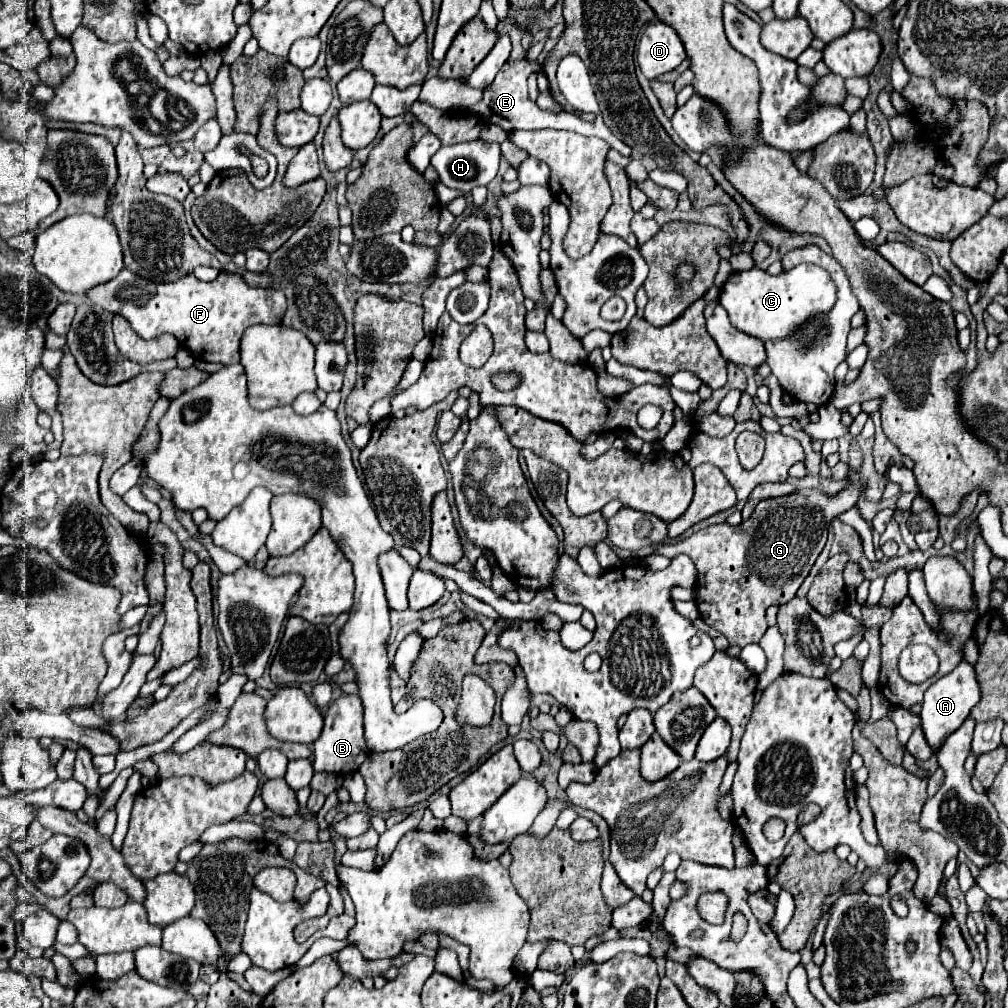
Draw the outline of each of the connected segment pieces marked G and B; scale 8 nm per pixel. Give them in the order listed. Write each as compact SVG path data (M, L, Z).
M855 482L835 496L827 496L821 490L797 490L783 498L769 498L759 502L751 518L739 526L707 526L689 538L659 546L655 554L685 554L695 562L699 572L695 590L703 622L727 636L731 646L743 648L759 642L765 634L765 610L773 604L781 606L795 596L827 542L831 520L853 508L861 494L863 486Z
M341 694L335 702L329 704L329 710L325 714L325 728L321 736L313 742L313 768L315 772L335 772L339 776L345 776L359 770L367 754L369 750L363 738L363 710L359 708L359 696Z

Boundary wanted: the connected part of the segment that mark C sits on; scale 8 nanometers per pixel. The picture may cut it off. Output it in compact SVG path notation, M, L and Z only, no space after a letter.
M799 264L793 270L769 276L765 270L751 268L747 272L737 272L729 276L727 284L721 288L719 304L727 310L731 324L763 342L783 340L803 328L807 322L825 316L837 300L837 286L825 268L815 264Z

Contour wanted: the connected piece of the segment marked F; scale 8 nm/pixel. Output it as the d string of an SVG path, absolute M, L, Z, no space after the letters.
M123 268L111 282L99 284L87 294L93 304L121 314L143 338L153 340L161 334L173 334L195 360L235 364L239 362L241 334L253 324L281 324L285 314L285 296L277 288L251 288L239 274L219 274L213 282L201 282L187 274L171 284L143 280Z

